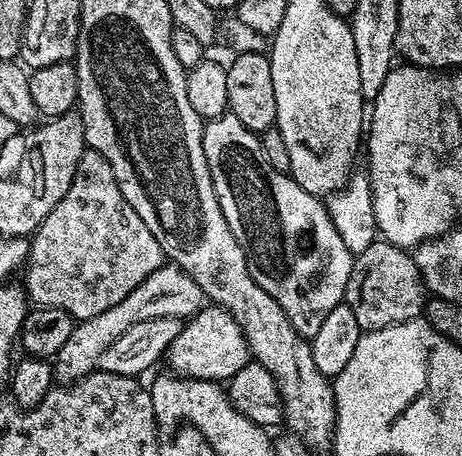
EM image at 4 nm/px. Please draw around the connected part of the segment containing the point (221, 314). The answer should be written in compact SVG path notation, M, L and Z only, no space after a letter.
M206 304L193 317L182 324L175 343L171 343L167 354L168 368L178 377L187 377L190 381L228 382L235 371L251 359L249 344L235 319L219 305Z

